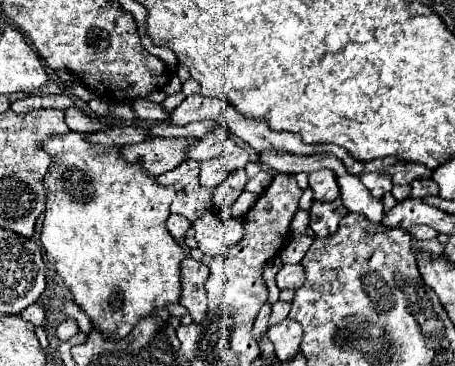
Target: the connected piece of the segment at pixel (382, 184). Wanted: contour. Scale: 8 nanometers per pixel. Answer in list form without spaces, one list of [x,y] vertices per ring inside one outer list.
[[[364,173],[360,175],[362,183],[368,187],[368,191],[374,195],[374,197],[382,197],[386,191],[392,189],[392,177],[388,173]]]

